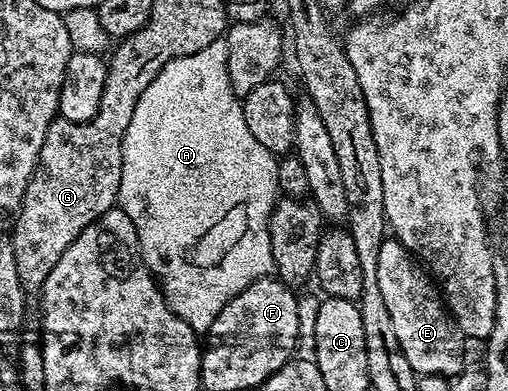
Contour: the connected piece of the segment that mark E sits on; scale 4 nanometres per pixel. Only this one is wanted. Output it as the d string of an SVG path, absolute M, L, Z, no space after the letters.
M387 237L380 245L376 281L380 281L380 294L384 297L384 305L388 305L388 314L392 316L392 325L396 328L400 349L404 349L404 357L408 357L408 365L412 365L418 375L461 375L467 340L446 310L435 280L398 239Z

